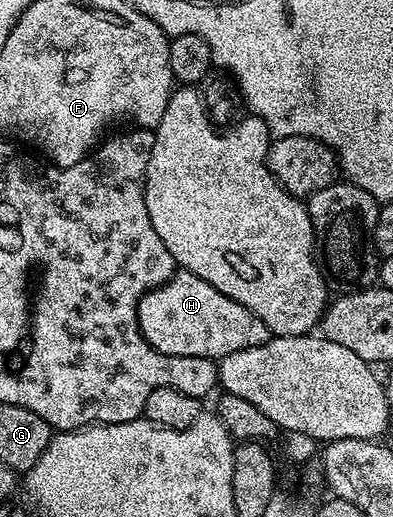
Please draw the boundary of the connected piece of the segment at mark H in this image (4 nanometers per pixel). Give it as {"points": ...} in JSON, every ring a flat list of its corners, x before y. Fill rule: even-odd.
{"points":[[183,269,177,270,162,286,147,291,136,312,144,340,158,353,167,355,219,361,230,353,262,345,270,338,267,325,250,313,246,305,226,297,226,293,218,293,214,285]]}

